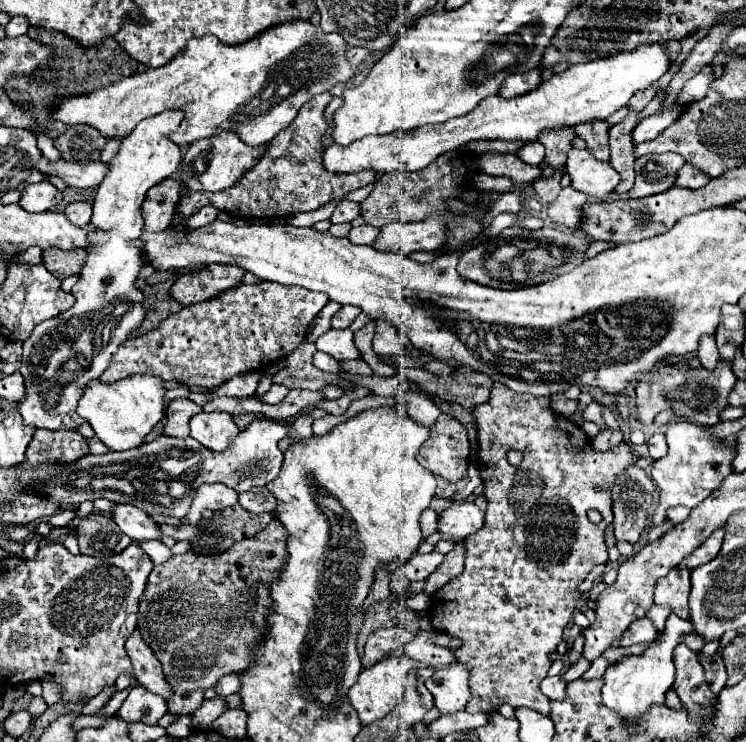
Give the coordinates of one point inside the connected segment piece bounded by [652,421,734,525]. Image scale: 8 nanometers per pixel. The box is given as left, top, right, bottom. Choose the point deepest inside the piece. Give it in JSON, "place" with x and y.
{"place":[696,464]}

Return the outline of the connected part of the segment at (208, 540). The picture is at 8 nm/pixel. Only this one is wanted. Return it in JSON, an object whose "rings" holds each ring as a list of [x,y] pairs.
{"rings":[[[240,503],[228,507],[220,513],[204,511],[202,519],[206,525],[198,531],[198,535],[190,541],[190,549],[202,555],[218,555],[228,551],[234,541],[246,539],[262,531],[274,519],[272,513],[250,513]]]}

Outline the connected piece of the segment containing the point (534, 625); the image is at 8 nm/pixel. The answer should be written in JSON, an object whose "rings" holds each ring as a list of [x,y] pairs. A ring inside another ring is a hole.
{"rings":[[[494,383],[488,403],[474,407],[472,413],[474,413],[476,423],[478,423],[478,471],[480,471],[480,477],[484,481],[484,495],[488,499],[486,521],[484,521],[484,527],[480,531],[476,531],[474,535],[464,539],[464,547],[466,547],[466,565],[464,565],[464,571],[462,571],[462,575],[454,577],[448,585],[444,585],[438,593],[434,593],[430,597],[428,617],[430,617],[432,625],[440,633],[446,633],[450,637],[458,637],[462,641],[462,645],[454,653],[456,653],[458,661],[462,661],[462,663],[466,663],[470,667],[470,693],[472,693],[472,697],[470,697],[470,701],[466,705],[468,713],[480,713],[480,711],[482,713],[492,713],[502,703],[510,703],[512,707],[530,707],[530,709],[536,709],[536,711],[548,715],[550,713],[550,699],[546,695],[542,695],[538,685],[546,677],[546,673],[548,673],[548,669],[552,665],[548,655],[556,651],[558,643],[562,641],[562,631],[564,631],[566,623],[572,619],[572,613],[578,607],[580,593],[576,591],[576,587],[586,579],[586,575],[590,573],[590,569],[594,565],[600,565],[600,563],[608,561],[608,549],[606,549],[606,543],[604,543],[604,529],[612,523],[612,497],[604,489],[610,483],[614,483],[614,479],[616,479],[616,475],[620,471],[624,471],[630,463],[634,463],[634,457],[632,457],[632,453],[630,453],[626,443],[620,443],[620,445],[616,445],[610,451],[596,453],[592,449],[592,445],[590,445],[590,439],[586,437],[586,433],[578,425],[574,425],[566,417],[558,417],[550,409],[550,399],[548,397],[534,397],[534,395],[528,395],[528,393],[522,395],[522,393],[510,391],[502,383]],[[512,449],[526,453],[522,463],[520,463],[520,467],[510,465],[508,459],[506,459],[506,453],[512,451]],[[588,509],[598,509],[602,513],[602,521],[600,523],[588,521],[588,517],[586,517]]]}

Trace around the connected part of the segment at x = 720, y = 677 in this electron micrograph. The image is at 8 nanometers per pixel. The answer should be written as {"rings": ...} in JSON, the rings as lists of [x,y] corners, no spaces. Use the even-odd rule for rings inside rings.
{"rings":[[[700,653],[700,663],[702,663],[704,671],[706,671],[706,683],[710,685],[710,689],[714,693],[720,693],[726,687],[726,679],[728,679],[722,657],[720,655],[706,657],[706,655]]]}

